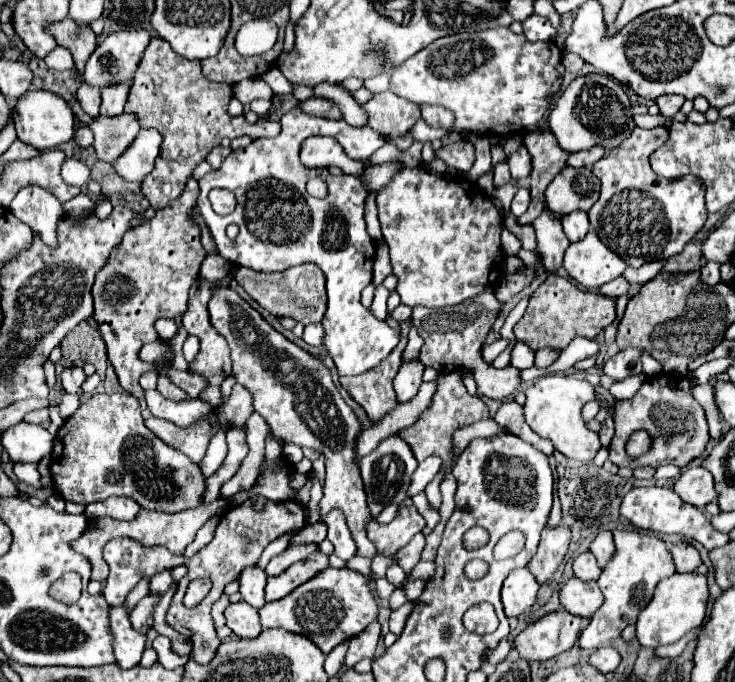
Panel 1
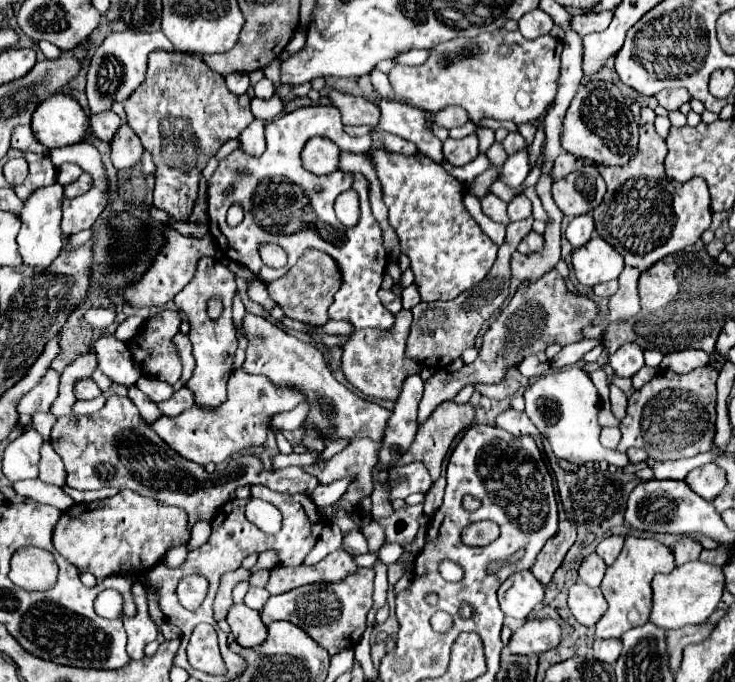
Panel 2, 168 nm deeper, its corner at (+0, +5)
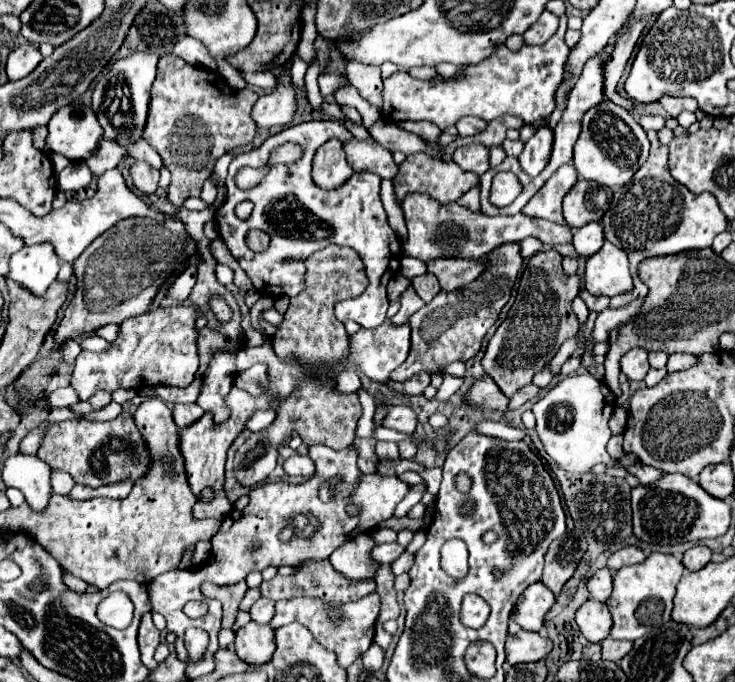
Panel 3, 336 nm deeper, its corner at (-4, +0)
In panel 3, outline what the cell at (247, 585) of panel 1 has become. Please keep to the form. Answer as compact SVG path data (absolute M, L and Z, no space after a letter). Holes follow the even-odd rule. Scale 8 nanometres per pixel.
M259 598L253 606L251 606L251 620L257 624L269 624L273 614L275 614L275 602L269 598Z

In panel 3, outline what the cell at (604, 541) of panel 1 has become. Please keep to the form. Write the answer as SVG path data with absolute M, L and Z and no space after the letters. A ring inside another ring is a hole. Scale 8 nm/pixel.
M625 546L625 548L621 548L621 550L617 550L615 554L609 556L607 566L609 566L611 570L619 570L619 568L623 568L623 566L637 564L637 562L641 562L641 560L645 560L645 554L643 554L641 548L637 548L637 546Z

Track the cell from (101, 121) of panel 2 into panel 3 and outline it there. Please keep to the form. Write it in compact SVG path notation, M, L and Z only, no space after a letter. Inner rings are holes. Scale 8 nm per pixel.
M103 138L97 152L93 152L93 156L89 156L89 160L85 160L85 162L91 168L91 172L95 176L99 176L105 170L115 168L119 164L119 160L123 158L123 154L125 154L125 148L121 148L119 144L113 144L113 140Z

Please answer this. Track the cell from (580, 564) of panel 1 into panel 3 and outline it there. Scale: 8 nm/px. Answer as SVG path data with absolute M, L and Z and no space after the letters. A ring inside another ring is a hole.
M609 568L597 570L587 580L587 588L589 588L591 598L595 598L599 602L605 602L611 596L611 590L613 590L613 574L611 574L611 570Z

